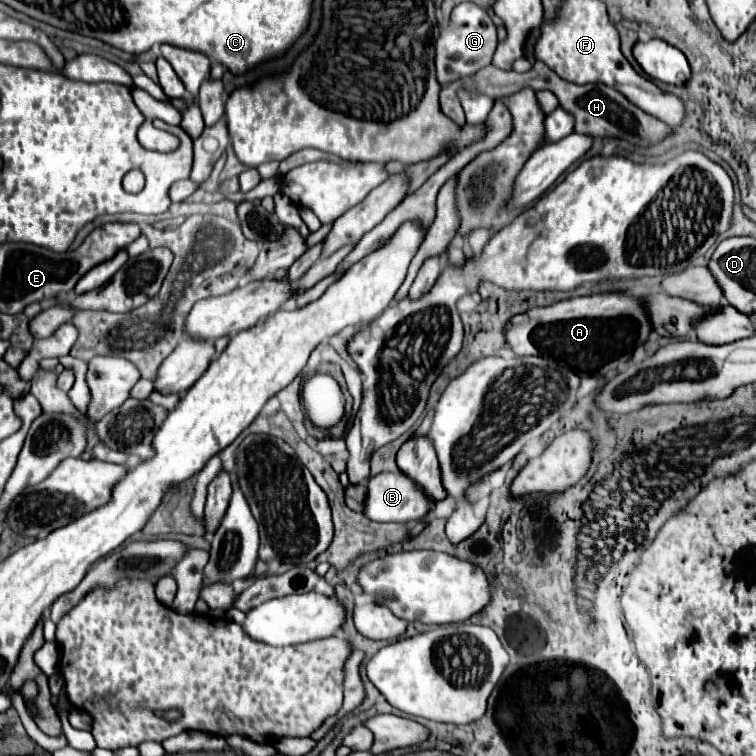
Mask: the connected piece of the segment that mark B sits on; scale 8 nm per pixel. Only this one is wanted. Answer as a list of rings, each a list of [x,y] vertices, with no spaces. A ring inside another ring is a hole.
[[[379,473],[367,481],[367,495],[363,503],[363,515],[371,521],[395,521],[407,523],[421,519],[431,507],[431,501],[423,491],[403,473]]]

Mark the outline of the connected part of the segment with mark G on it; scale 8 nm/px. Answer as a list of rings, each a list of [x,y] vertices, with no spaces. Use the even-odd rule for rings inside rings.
[[[459,3],[451,13],[447,31],[435,43],[435,65],[439,83],[441,85],[453,83],[491,65],[495,49],[497,49],[497,27],[493,25],[487,11],[475,3]]]

